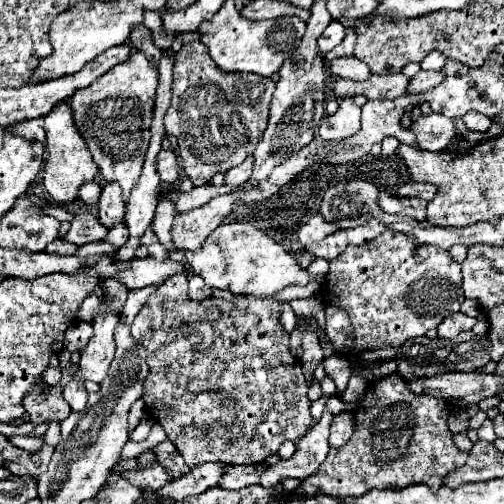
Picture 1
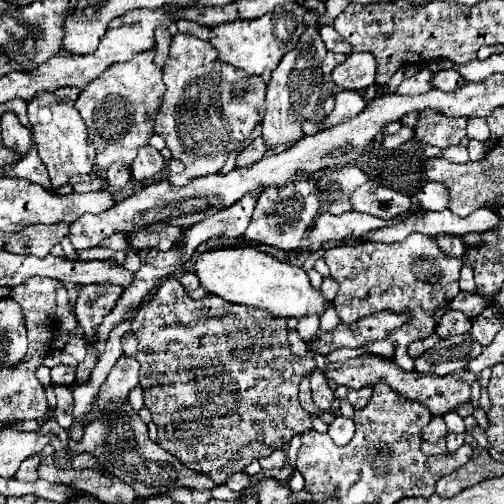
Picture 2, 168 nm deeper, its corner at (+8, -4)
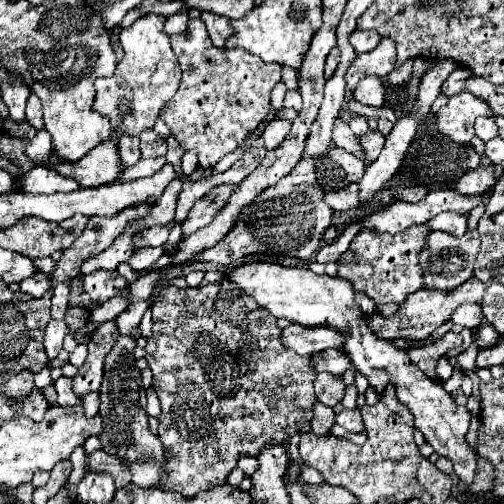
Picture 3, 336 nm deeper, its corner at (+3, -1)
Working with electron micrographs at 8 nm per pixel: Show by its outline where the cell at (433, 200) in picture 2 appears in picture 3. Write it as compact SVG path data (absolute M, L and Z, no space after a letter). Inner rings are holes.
M479 164L477 170L471 170L461 180L457 180L453 190L461 192L461 194L483 194L487 188L491 188L495 184L497 184L497 178L495 178L493 164L489 164L489 166Z

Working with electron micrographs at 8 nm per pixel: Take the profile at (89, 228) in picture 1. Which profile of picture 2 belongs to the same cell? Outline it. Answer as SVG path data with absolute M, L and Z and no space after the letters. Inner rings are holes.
M116 233L116 235L108 237L108 239L104 239L102 247L114 249L114 251L126 251L128 249L128 241L126 241L126 237L122 233Z

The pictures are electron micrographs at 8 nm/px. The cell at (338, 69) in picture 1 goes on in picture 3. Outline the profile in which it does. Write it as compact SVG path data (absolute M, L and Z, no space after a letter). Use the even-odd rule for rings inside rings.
M383 38L381 44L367 52L367 54L357 54L357 60L349 66L347 72L347 88L349 82L357 82L361 80L361 76L387 76L389 72L393 72L397 62L397 52L395 52L395 40L393 38Z

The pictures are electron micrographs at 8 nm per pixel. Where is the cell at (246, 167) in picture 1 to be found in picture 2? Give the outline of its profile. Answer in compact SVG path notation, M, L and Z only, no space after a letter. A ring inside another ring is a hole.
M254 139L238 157L236 157L236 167L242 169L242 167L248 167L252 163L258 163L262 157L264 157L264 139Z

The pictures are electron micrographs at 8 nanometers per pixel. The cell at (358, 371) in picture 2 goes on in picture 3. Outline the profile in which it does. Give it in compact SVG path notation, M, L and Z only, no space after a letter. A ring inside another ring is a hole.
M341 350L315 352L309 356L309 362L315 368L315 372L331 372L335 376L341 376L351 366L349 356L345 356L345 352Z

